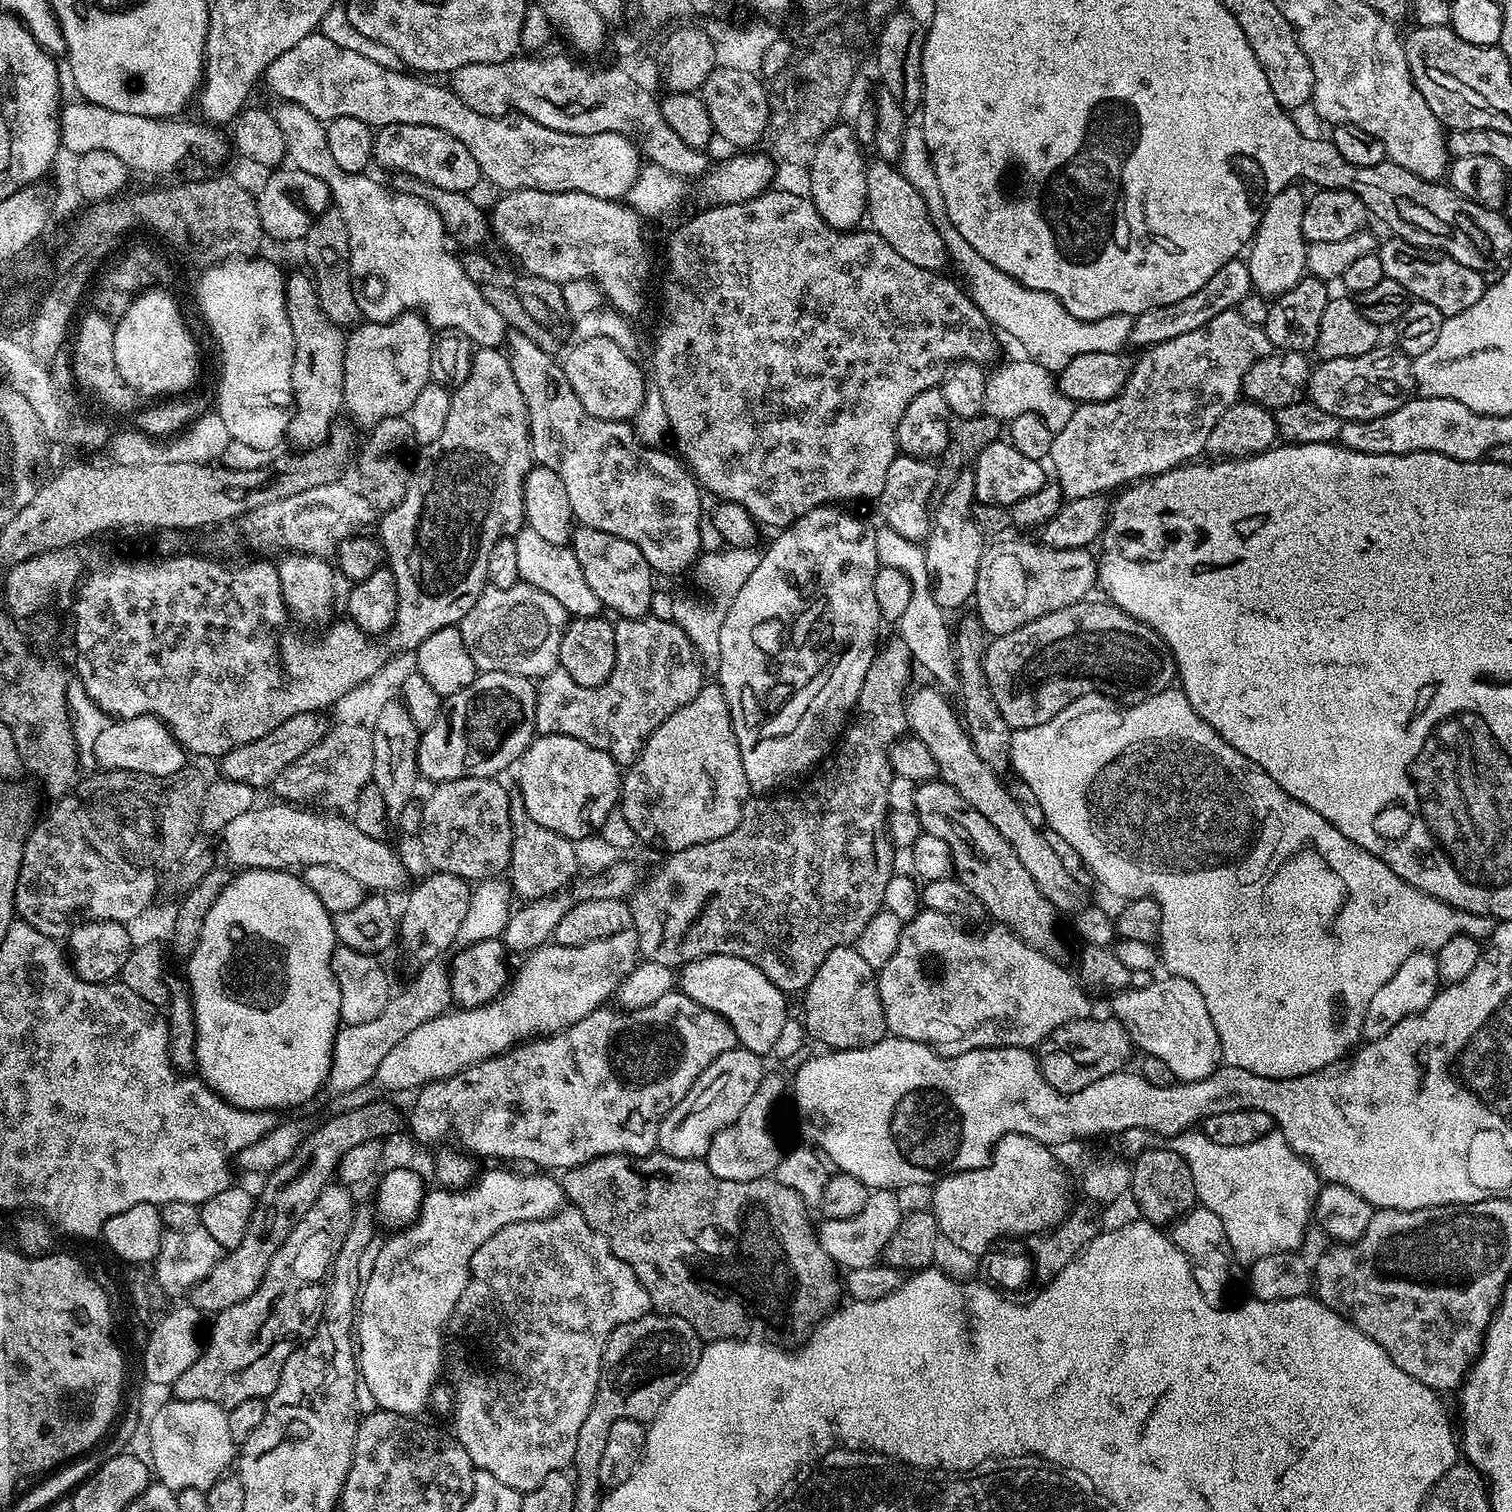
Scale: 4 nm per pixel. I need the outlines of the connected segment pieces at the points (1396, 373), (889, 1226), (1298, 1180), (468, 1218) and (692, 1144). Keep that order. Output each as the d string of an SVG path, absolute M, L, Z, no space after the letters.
M1377 346L1366 354L1354 358L1320 360L1308 377L1307 395L1314 406L1322 406L1342 422L1350 420L1373 420L1382 414L1398 410L1417 391L1412 373L1412 360L1399 347Z
M878 1188L869 1191L866 1206L862 1206L854 1218L821 1219L816 1228L816 1236L820 1239L822 1250L832 1259L833 1264L847 1270L860 1267L874 1267L881 1263L886 1246L894 1238L894 1230L898 1230L898 1222L902 1215L900 1200L890 1188Z
M1278 1130L1258 1138L1258 1142L1250 1142L1250 1146L1205 1143L1203 1147L1200 1160L1191 1161L1196 1198L1203 1207L1214 1210L1214 1214L1222 1218L1222 1227L1226 1229L1226 1238L1232 1247L1233 1257L1237 1261L1253 1262L1264 1255L1297 1251L1306 1239L1304 1231L1308 1228L1308 1220L1310 1224L1313 1219L1316 1194L1322 1187L1316 1169L1289 1146Z
M496 1166L493 1172L481 1171L463 1190L437 1187L436 1192L429 1191L416 1221L406 1228L393 1231L389 1235L392 1237L380 1244L374 1258L374 1270L370 1270L370 1278L363 1281L360 1290L354 1325L354 1340L358 1345L358 1376L366 1382L366 1386L370 1386L377 1409L416 1418L430 1404L430 1397L438 1384L436 1374L440 1370L440 1351L444 1348L446 1325L454 1314L460 1293L468 1285L474 1250L478 1250L486 1238L498 1234L502 1226L523 1220L541 1220L565 1207L564 1192L555 1175L523 1176L520 1172L507 1172L504 1168L507 1167Z
M739 1046L726 1050L726 1054L718 1054L706 1070L690 1086L686 1098L666 1114L658 1130L659 1151L670 1154L674 1158L687 1160L704 1160L710 1148L710 1142L723 1130L728 1128L746 1110L746 1102L754 1098L754 1090L766 1075L765 1061L758 1054Z

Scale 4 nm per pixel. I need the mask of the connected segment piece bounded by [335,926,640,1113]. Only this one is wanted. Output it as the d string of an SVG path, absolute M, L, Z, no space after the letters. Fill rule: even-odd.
M626 926L618 934L610 934L610 938L598 938L598 942L586 942L586 946L562 946L555 942L549 942L534 949L523 957L524 965L515 969L506 991L497 996L491 1004L483 1004L481 1008L462 1008L449 1010L430 1018L430 1022L422 1022L422 1026L410 1030L382 1063L378 1070L370 1078L370 1082L362 1082L362 1086L355 1090L346 1090L335 1097L337 1113L358 1110L367 1104L377 1103L383 1092L409 1092L415 1093L426 1084L433 1084L435 1080L445 1080L459 1072L465 1072L470 1066L481 1064L489 1060L491 1056L502 1056L510 1048L517 1044L523 1044L533 1038L551 1036L554 1032L560 1032L569 1028L574 1022L586 1018L596 1008L607 1005L613 999L616 988L630 974L630 970L638 963L640 943L635 931Z

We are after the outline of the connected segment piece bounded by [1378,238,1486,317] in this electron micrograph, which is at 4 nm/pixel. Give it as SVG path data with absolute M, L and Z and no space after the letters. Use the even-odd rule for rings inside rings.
M1388 238L1385 244L1383 241L1379 245L1378 254L1382 258L1382 270L1387 279L1406 286L1413 301L1438 306L1444 317L1470 310L1470 306L1474 306L1474 302L1478 302L1478 298L1482 298L1484 293L1485 273L1470 266L1462 266L1462 262L1454 262L1454 258L1445 256L1442 252L1421 250L1402 239Z

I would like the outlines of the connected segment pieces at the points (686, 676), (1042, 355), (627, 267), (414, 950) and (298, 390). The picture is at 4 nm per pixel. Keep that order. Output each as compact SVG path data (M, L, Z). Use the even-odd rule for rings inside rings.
M649 614L639 620L615 621L616 629L616 661L610 678L602 686L578 686L566 670L557 666L550 674L539 677L536 684L536 705L534 706L534 726L536 736L569 736L578 738L578 742L586 742L586 746L594 746L594 750L602 750L614 758L614 762L627 766L640 757L644 743L674 714L674 710L682 710L686 702L690 702L705 687L702 661L696 654L696 647L686 638L686 634L671 618Z
M909 123L902 138L902 154L898 161L899 171L904 173L906 182L918 190L922 202L926 202L926 210L942 238L948 251L951 267L957 268L968 279L966 290L972 301L986 314L993 329L1013 336L1020 343L1020 348L1027 359L1042 365L1047 372L1056 374L1070 362L1070 358L1078 358L1078 354L1094 354L1095 352L1119 352L1128 344L1133 317L1126 314L1103 316L1097 320L1079 320L1054 298L1045 292L1030 290L1022 286L1010 274L998 270L998 266L990 266L986 258L977 256L974 246L958 234L958 230L950 222L946 214L946 202L942 202L942 190L938 186L938 174L934 174L932 159L926 146L924 129L919 123Z
M523 188L517 192L504 192L501 200L490 208L490 228L500 235L508 252L521 264L523 271L556 284L574 279L595 280L605 301L621 316L631 318L644 308L644 287L652 272L652 256L648 253L648 240L644 237L644 224L635 208L620 200L594 198L594 194L581 192L543 192Z
M435 870L427 874L429 876L421 884L413 883L407 889L408 901L404 904L404 913L401 911L398 916L399 943L404 943L405 950L410 955L417 956L417 961L420 962L435 960L444 954L440 952L456 944L458 926L462 926L462 921L466 918L466 908L470 906L472 897L469 881Z
M307 271L288 272L284 282L286 294L286 318L290 318L290 330L294 333L294 366L292 367L292 398L294 407L288 423L287 439L292 440L293 449L307 450L323 444L328 437L332 425L337 423L339 412L345 411L344 406L344 346L346 332L330 322L322 310L322 302L318 302L316 282Z

